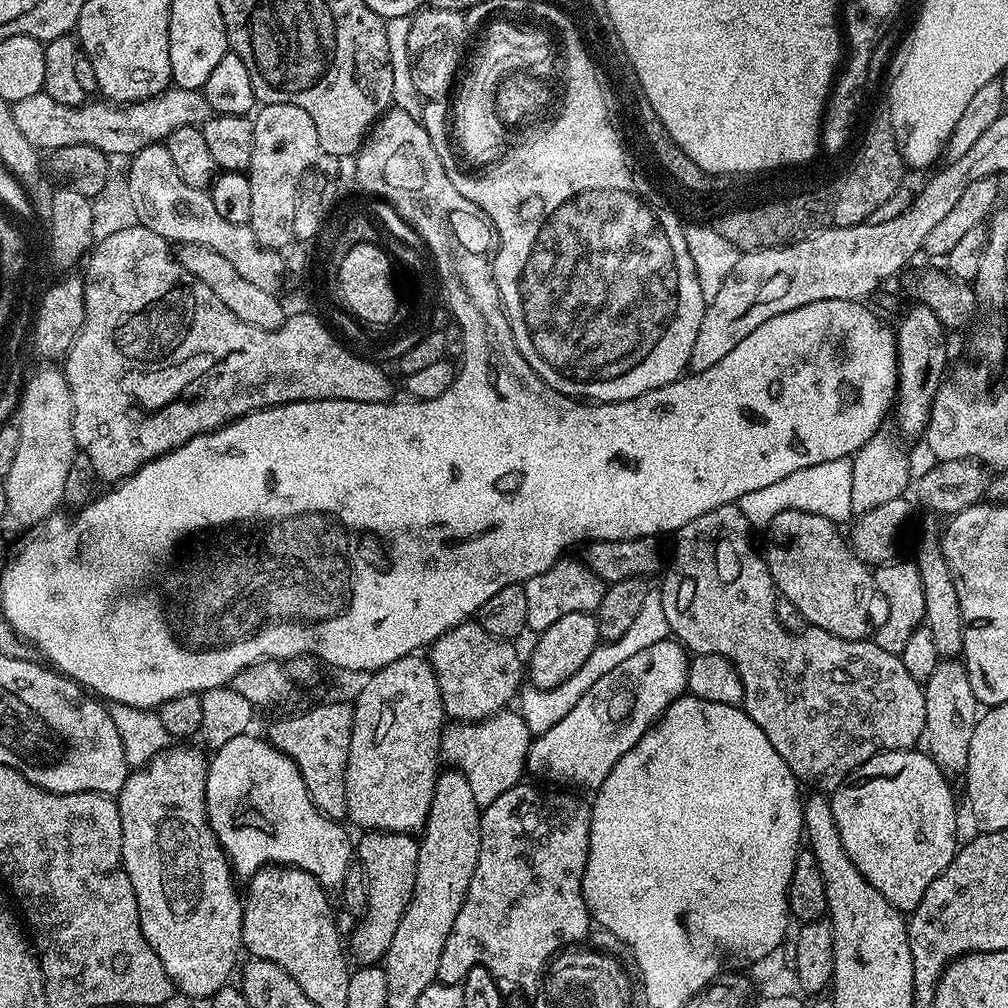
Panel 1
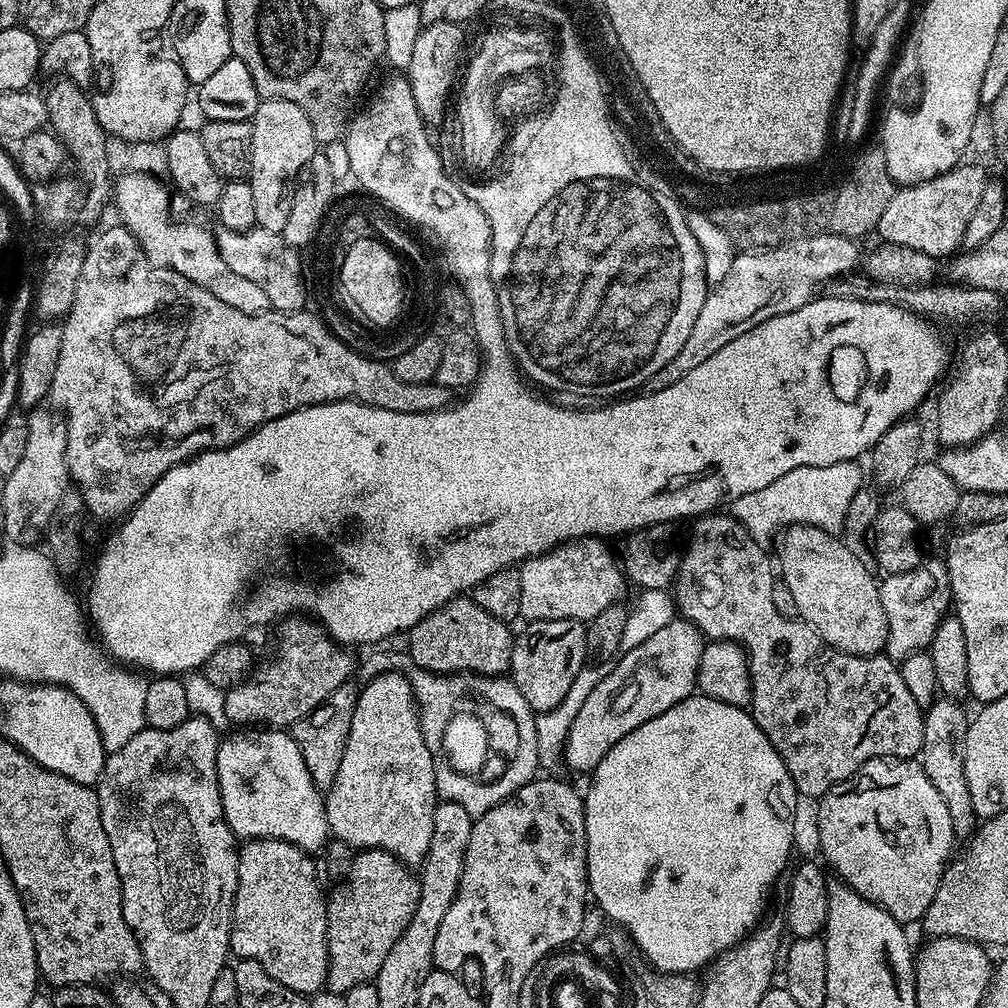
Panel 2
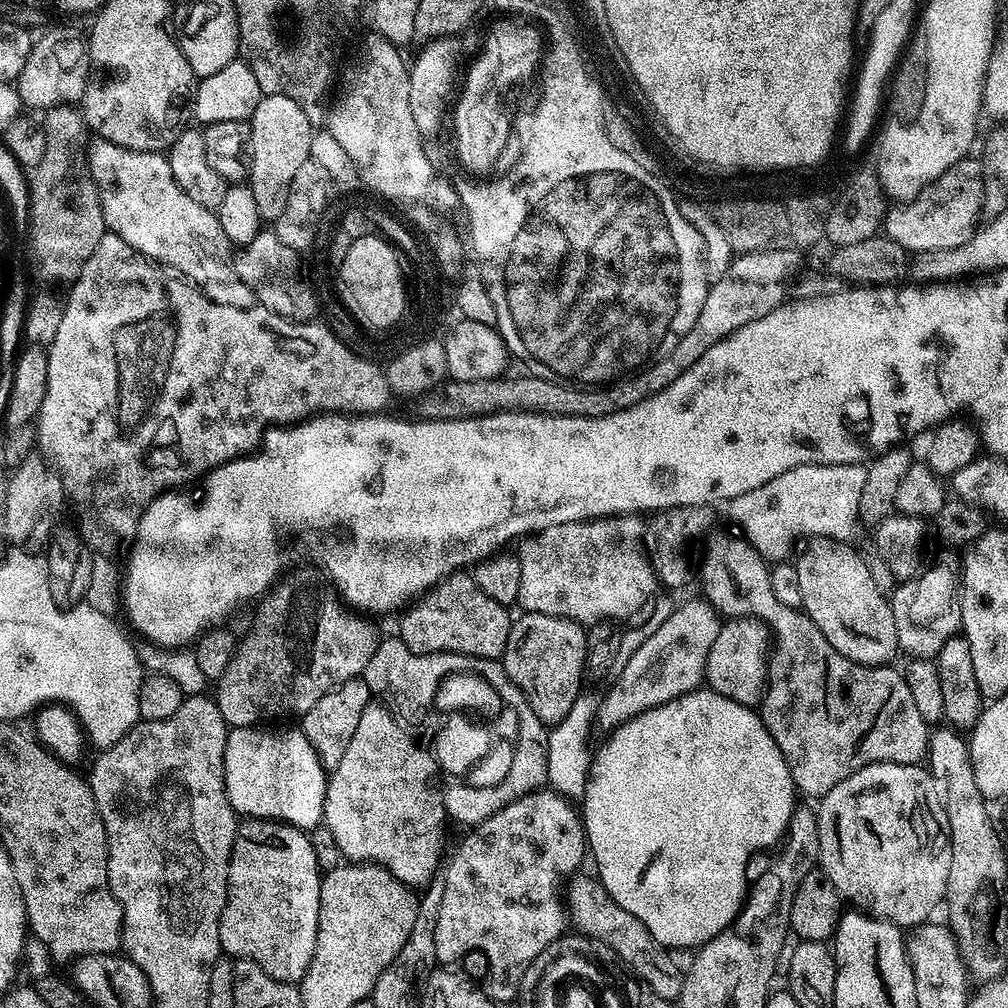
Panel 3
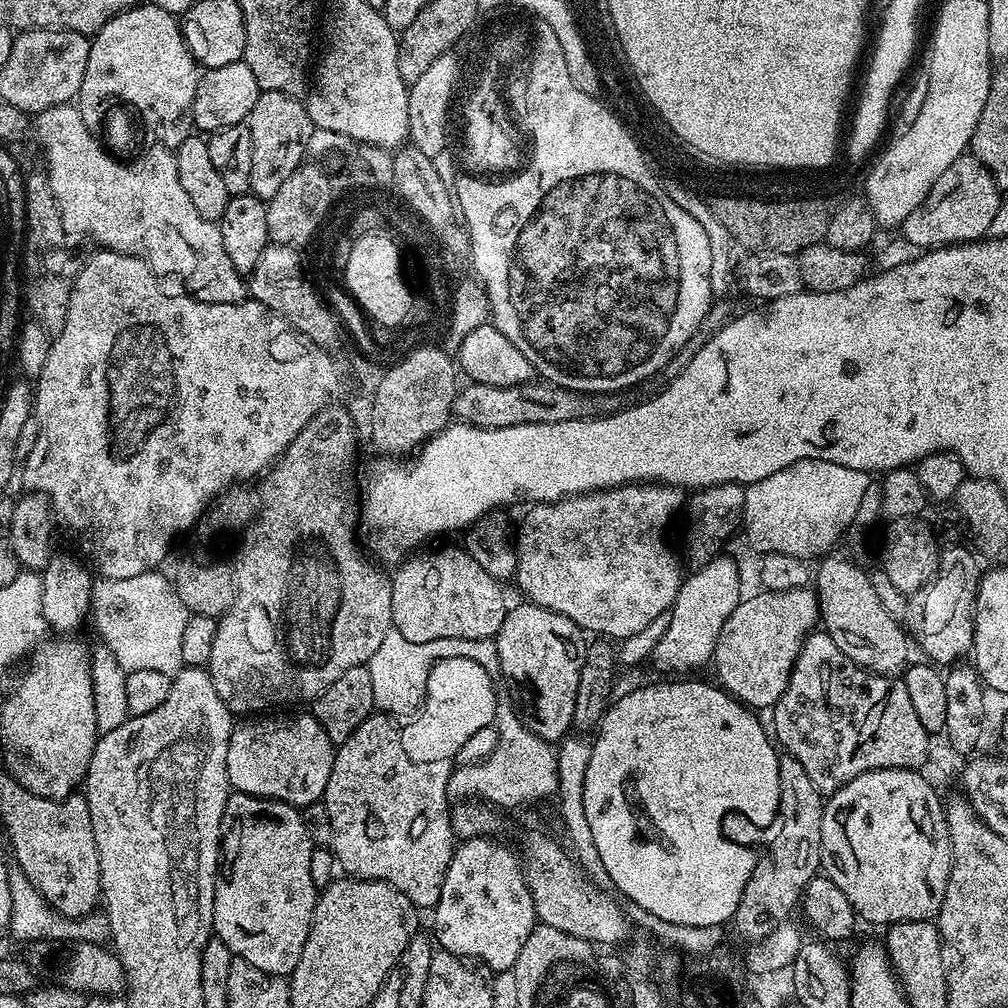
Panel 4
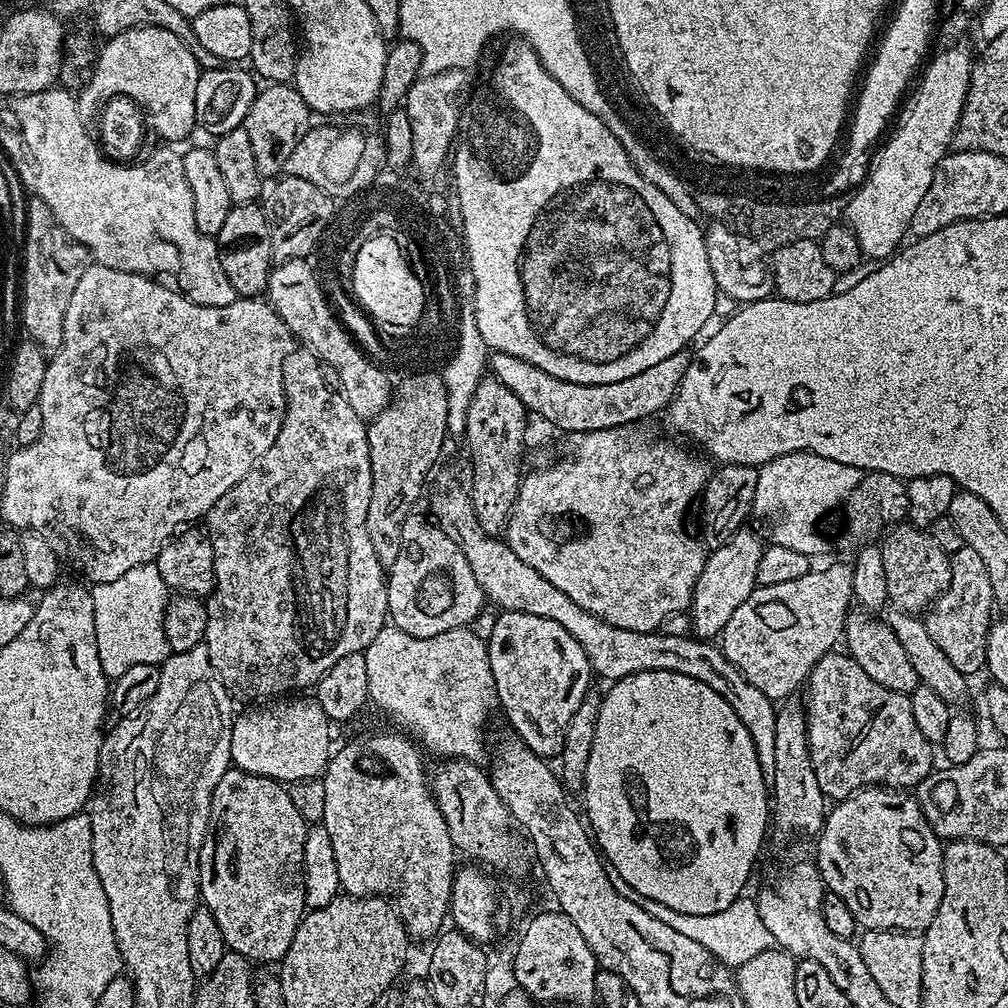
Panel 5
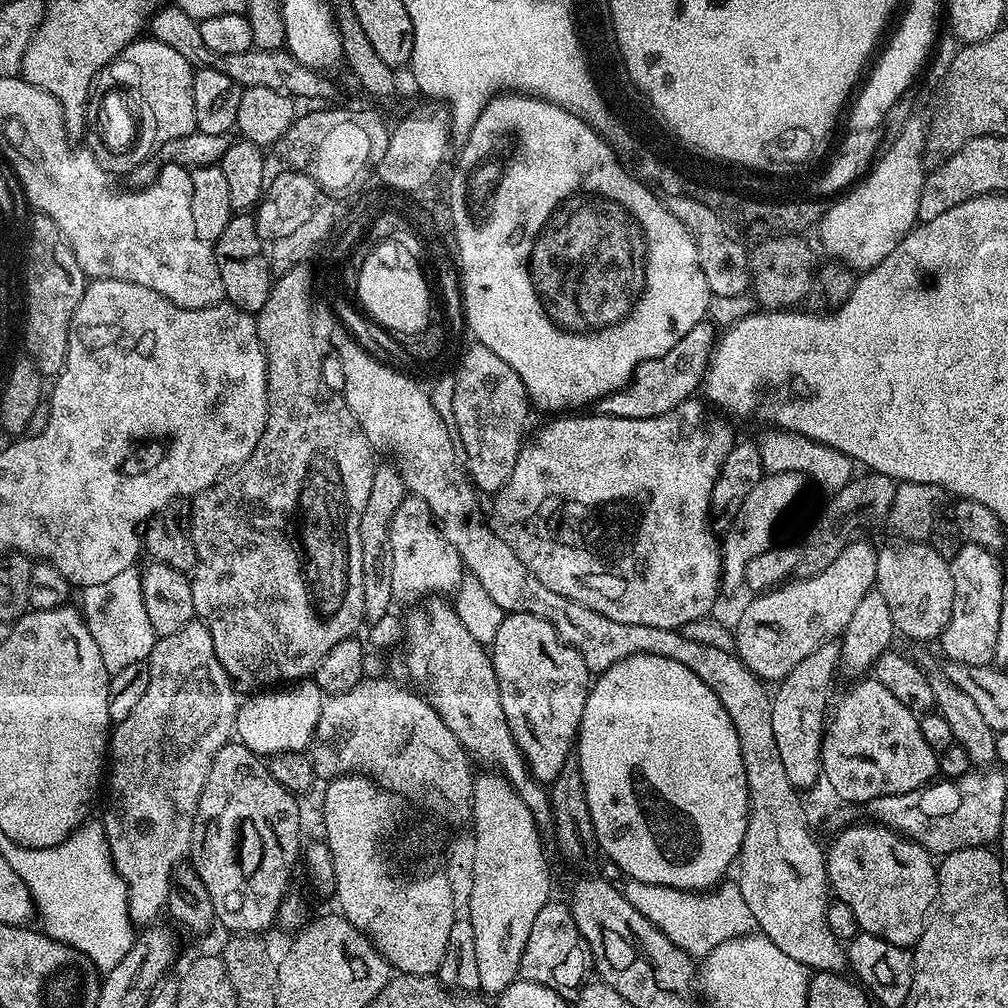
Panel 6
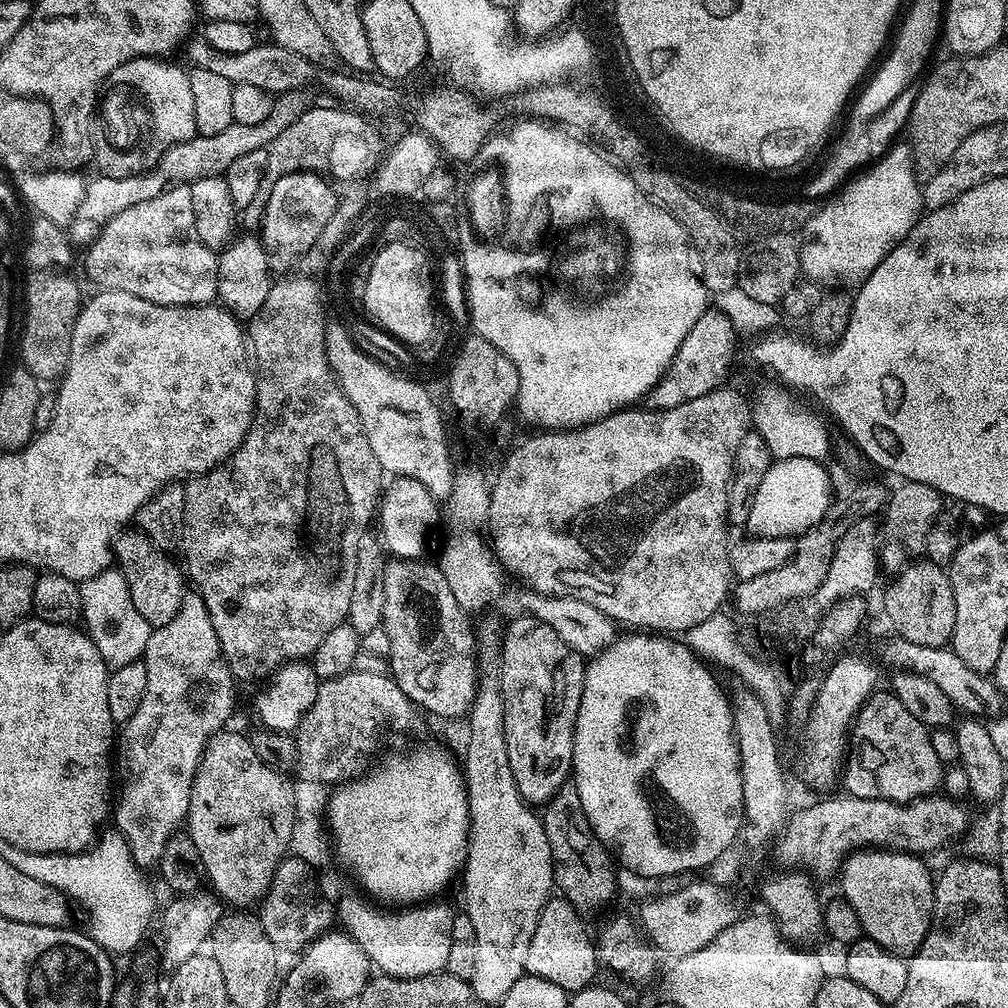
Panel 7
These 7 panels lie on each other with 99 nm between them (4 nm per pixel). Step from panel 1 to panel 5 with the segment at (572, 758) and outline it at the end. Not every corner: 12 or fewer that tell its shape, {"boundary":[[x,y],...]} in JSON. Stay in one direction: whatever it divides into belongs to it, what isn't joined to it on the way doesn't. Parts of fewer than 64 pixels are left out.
{"boundary":[[741,526],[711,549],[690,628],[716,638],[758,586],[765,545]]}

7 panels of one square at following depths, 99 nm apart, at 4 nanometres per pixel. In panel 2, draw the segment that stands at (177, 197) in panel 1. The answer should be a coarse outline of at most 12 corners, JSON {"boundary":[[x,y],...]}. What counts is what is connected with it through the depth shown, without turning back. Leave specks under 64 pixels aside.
{"boundary":[[217,227],[226,266],[278,312],[305,307],[305,265],[283,235]]}

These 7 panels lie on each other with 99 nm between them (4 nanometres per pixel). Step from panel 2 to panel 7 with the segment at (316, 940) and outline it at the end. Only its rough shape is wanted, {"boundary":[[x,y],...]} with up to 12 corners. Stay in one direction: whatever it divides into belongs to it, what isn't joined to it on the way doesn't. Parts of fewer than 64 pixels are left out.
{"boundary":[[240,732],[208,739],[186,831],[228,906],[288,852],[293,781]]}

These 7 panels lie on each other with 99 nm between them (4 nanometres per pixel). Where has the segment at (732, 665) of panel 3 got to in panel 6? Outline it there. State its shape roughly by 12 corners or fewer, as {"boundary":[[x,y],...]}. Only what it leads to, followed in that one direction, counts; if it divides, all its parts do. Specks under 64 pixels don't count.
{"boundary":[[877,545],[753,595],[734,651],[781,682],[843,633],[876,583]]}

